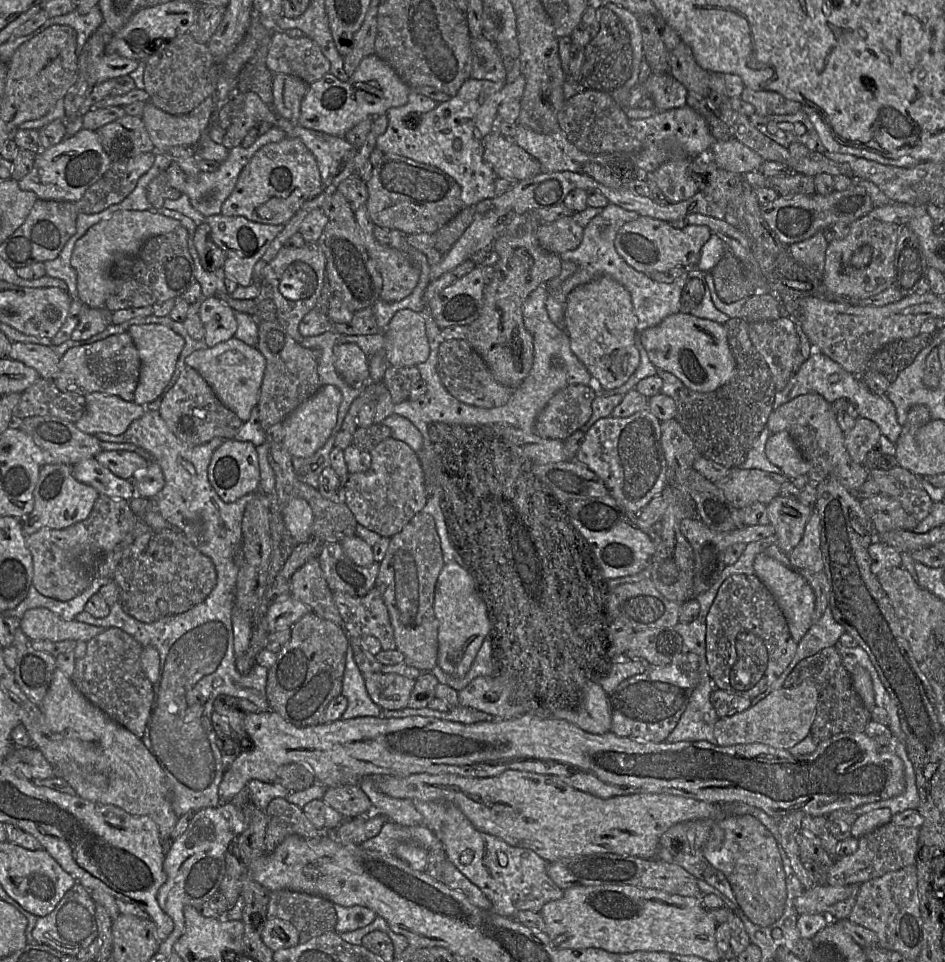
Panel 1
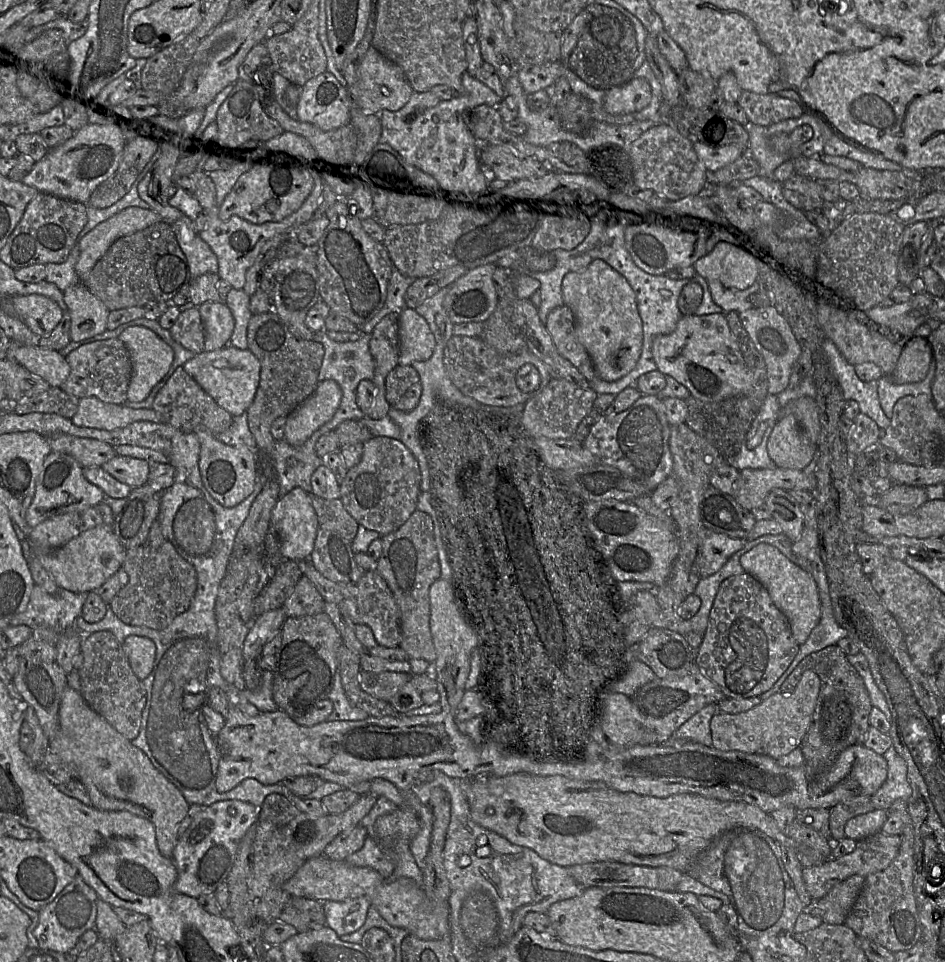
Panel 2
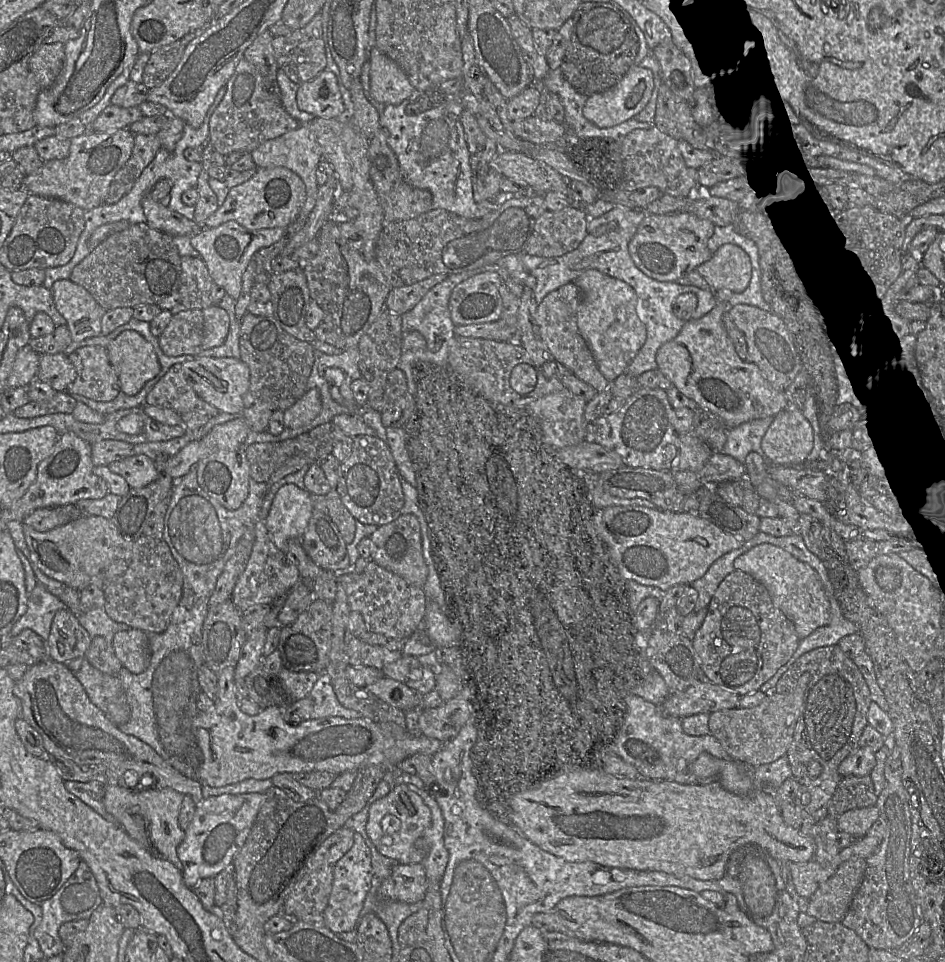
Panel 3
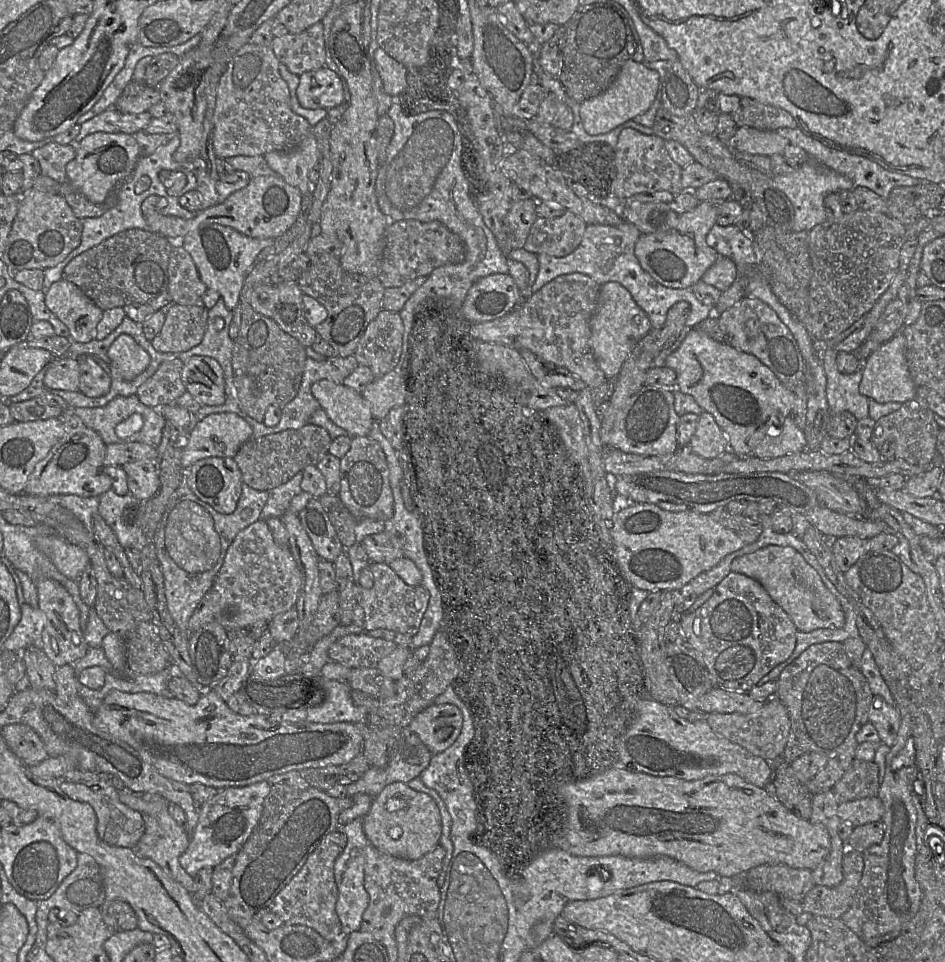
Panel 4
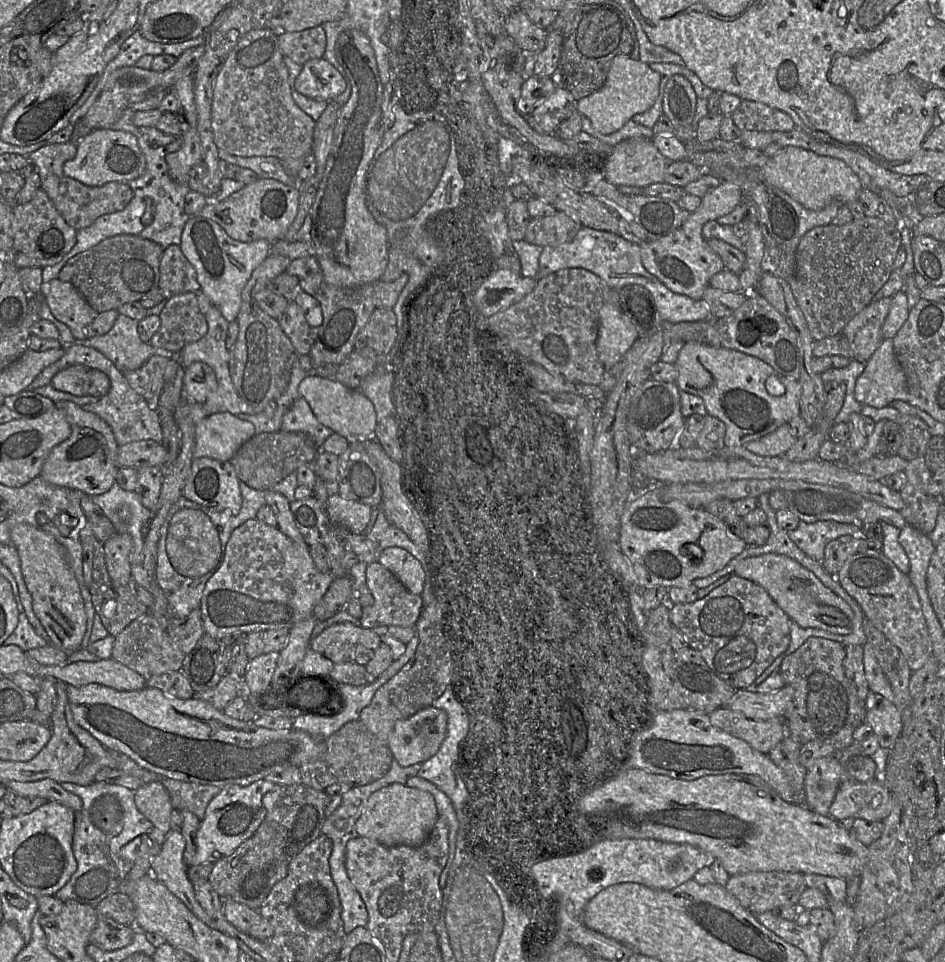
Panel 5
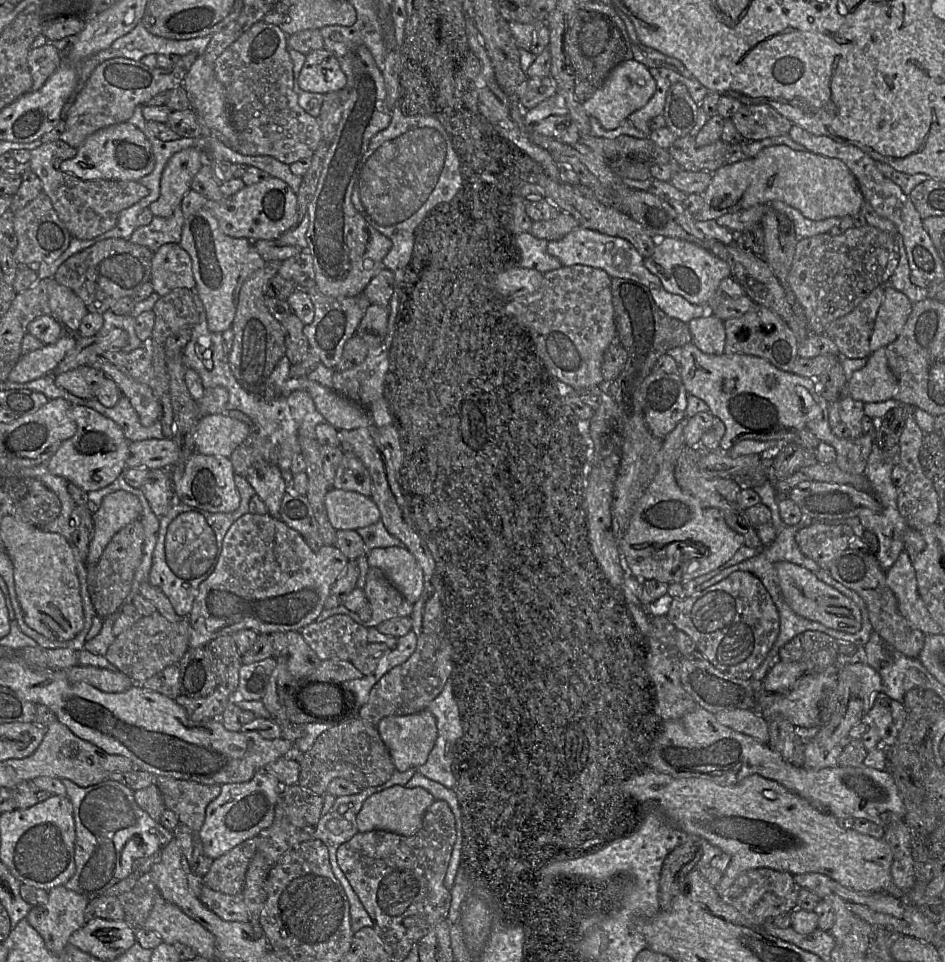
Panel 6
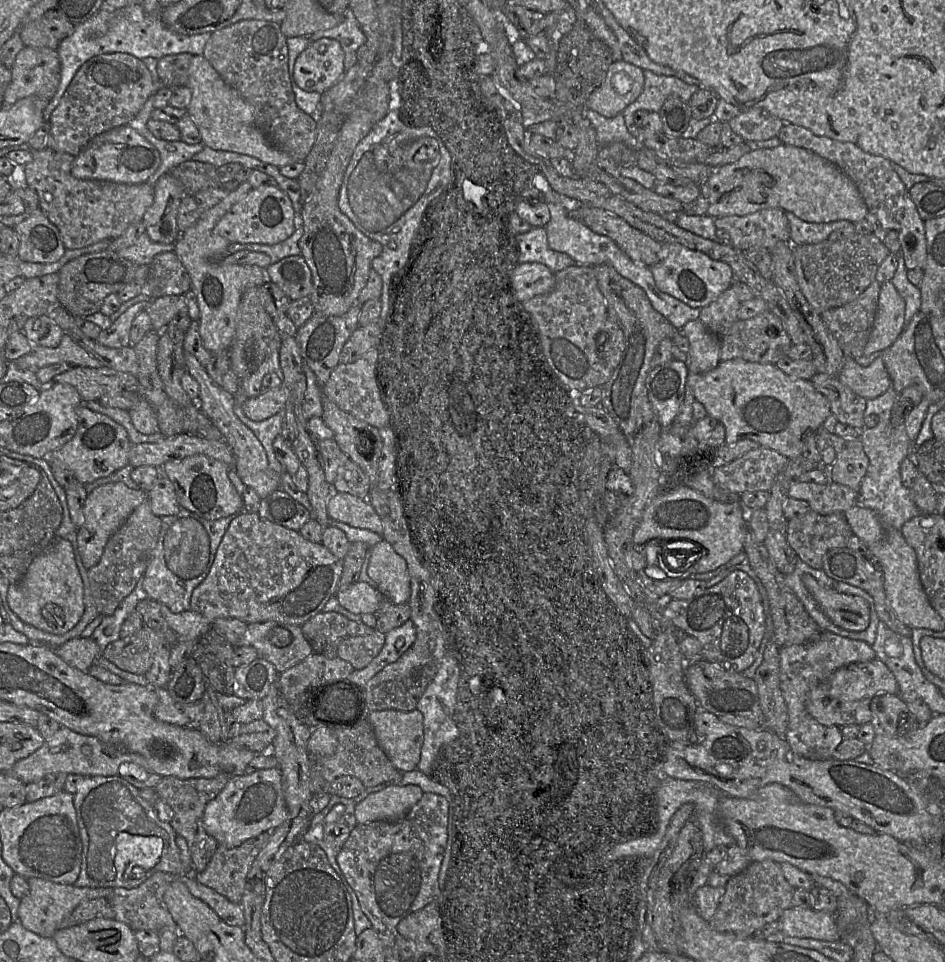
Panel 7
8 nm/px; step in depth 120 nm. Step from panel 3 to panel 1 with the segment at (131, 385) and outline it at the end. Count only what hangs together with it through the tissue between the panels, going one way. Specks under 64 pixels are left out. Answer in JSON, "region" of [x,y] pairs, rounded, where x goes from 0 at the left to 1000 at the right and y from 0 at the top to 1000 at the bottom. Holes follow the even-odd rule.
{"region":[[[169,337],[141,338],[134,345],[140,350],[149,373],[148,392],[141,418],[154,423],[168,413],[181,395],[196,354],[182,342]]]}

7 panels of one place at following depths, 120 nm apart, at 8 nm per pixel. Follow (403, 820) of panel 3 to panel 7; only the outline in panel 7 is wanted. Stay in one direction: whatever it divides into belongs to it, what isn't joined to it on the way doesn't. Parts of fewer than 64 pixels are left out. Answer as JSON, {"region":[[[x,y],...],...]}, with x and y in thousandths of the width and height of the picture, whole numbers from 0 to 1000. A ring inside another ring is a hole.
{"region":[[[414,816],[394,824],[376,839],[378,857],[424,851],[448,825],[442,816]]]}

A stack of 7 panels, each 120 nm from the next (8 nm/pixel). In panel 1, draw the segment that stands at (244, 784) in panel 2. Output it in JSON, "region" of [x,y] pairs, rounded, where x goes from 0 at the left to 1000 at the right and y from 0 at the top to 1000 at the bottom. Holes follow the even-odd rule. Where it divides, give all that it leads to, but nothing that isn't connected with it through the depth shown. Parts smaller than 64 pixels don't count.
{"region":[[[267,810],[244,834],[254,839],[258,839],[258,837],[266,835],[279,843],[287,832],[294,828],[303,831],[305,825],[306,822],[297,816]]]}

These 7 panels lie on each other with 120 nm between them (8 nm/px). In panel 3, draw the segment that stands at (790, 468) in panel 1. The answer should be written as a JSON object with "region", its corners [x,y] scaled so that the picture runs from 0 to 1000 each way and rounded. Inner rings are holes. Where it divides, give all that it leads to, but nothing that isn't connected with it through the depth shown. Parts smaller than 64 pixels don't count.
{"region":[[[836,421],[819,432],[805,457],[805,466],[817,483],[849,484],[854,481],[854,475],[860,463],[860,446],[850,431],[849,423]]]}

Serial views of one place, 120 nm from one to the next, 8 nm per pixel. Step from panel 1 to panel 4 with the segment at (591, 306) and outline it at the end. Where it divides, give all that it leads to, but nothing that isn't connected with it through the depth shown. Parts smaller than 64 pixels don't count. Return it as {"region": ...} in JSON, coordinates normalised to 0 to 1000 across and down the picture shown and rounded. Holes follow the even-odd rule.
{"region":[[[651,292],[636,296],[632,319],[625,332],[624,359],[629,372],[642,392],[653,392],[672,359],[689,344],[689,335],[668,305]]]}

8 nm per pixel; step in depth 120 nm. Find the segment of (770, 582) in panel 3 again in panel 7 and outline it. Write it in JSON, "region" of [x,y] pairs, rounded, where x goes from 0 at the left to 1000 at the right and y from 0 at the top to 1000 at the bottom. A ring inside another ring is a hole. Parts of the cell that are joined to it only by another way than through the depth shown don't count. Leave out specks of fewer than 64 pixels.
{"region":[[[851,597],[849,605],[870,636],[884,650],[899,656],[917,654],[921,647],[921,631],[915,623],[871,609],[857,597]]]}

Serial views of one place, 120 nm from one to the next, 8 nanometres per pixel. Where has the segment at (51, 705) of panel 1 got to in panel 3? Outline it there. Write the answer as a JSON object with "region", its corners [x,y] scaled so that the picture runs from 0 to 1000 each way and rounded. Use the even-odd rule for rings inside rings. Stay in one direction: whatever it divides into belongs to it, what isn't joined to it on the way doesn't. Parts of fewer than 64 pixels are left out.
{"region":[[[152,806],[150,811],[161,814],[161,817],[152,819],[152,815],[153,818],[157,817],[153,813],[147,821],[127,816],[112,817],[111,840],[139,871],[158,884],[162,890],[181,896],[193,906],[194,900],[188,892],[187,883],[196,871],[196,864],[189,859],[188,848],[196,826],[180,819],[163,819],[161,807]]]}

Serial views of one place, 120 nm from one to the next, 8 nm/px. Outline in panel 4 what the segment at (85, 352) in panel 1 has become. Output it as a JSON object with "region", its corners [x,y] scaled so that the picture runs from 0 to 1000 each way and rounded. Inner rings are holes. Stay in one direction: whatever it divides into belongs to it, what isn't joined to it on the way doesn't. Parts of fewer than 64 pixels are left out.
{"region":[[[87,369],[80,374],[85,385],[84,407],[94,414],[103,414],[114,410],[119,391],[105,379],[102,371]]]}

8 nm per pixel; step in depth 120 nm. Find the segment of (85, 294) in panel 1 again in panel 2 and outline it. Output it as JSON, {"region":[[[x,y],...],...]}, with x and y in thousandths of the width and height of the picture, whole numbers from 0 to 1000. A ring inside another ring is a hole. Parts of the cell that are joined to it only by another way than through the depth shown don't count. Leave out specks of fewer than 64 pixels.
{"region":[[[135,215],[104,233],[85,252],[85,266],[79,277],[84,293],[124,248],[171,230],[160,217]]]}

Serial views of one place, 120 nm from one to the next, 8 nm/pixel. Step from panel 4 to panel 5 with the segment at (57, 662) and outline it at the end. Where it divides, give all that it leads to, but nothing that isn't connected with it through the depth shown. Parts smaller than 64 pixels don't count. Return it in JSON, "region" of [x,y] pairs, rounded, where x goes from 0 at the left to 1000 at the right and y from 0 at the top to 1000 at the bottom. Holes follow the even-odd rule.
{"region":[[[26,544],[14,547],[11,565],[18,572],[26,608],[34,621],[34,631],[42,647],[42,661],[52,670],[74,680],[86,675],[91,652],[88,625],[72,585],[69,572],[47,551]]]}

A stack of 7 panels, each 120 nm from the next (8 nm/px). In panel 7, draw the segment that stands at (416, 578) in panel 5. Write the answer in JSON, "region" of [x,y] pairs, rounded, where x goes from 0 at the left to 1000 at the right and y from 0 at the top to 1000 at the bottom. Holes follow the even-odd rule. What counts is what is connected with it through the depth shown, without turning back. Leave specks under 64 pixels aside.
{"region":[[[406,560],[392,570],[389,598],[406,623],[432,627],[435,611],[430,583]]]}

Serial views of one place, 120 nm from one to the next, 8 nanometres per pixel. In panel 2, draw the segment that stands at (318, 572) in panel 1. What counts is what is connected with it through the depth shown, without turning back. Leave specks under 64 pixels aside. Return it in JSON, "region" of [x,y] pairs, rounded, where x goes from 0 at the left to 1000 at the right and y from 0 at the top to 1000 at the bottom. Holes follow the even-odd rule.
{"region":[[[320,598],[298,632],[304,641],[319,641],[344,636],[344,627],[331,606]]]}

